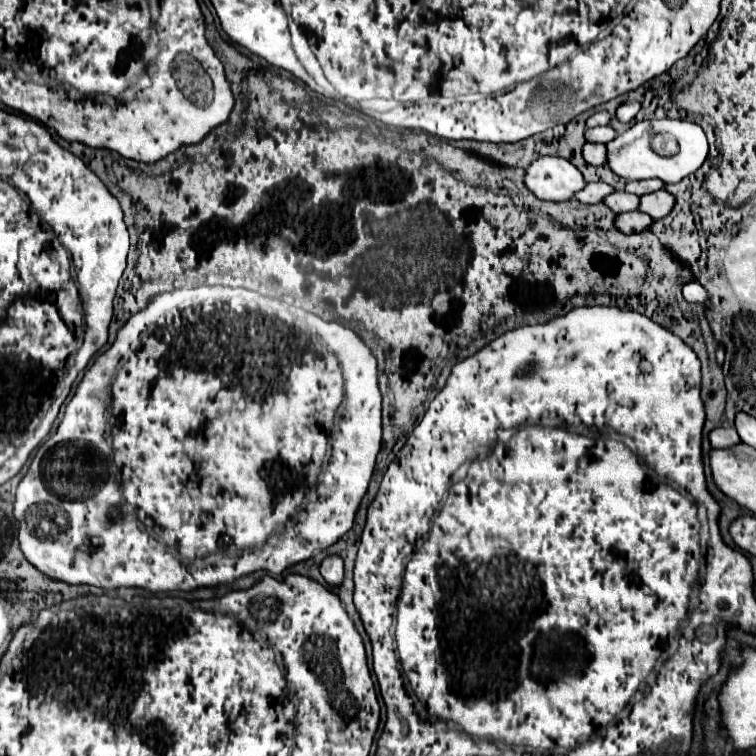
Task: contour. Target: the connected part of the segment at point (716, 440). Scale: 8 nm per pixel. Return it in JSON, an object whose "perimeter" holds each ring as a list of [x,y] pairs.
{"perimeter":[[[719,426],[709,432],[709,444],[713,448],[729,448],[735,442],[739,442],[739,434],[733,426]]]}

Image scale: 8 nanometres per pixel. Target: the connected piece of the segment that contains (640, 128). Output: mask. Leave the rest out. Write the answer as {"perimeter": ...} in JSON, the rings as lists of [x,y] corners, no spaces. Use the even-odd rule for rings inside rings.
{"perimeter":[[[641,120],[635,122],[627,132],[619,134],[615,140],[607,142],[607,168],[611,168],[611,172],[619,174],[625,180],[641,180],[641,178],[659,178],[665,184],[675,184],[681,182],[685,176],[693,174],[695,170],[701,168],[701,164],[707,158],[707,138],[705,132],[699,124],[695,122],[687,122],[687,120]],[[655,132],[667,132],[667,134],[675,134],[679,142],[679,152],[675,156],[657,156],[651,148],[649,148],[649,138]]]}

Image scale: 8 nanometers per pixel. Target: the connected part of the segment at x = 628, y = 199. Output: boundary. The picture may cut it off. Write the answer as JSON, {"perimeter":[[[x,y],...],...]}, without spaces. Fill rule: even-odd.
{"perimeter":[[[611,192],[603,198],[603,204],[607,204],[615,214],[619,214],[619,212],[627,212],[627,210],[637,210],[639,196],[627,194],[627,192]]]}

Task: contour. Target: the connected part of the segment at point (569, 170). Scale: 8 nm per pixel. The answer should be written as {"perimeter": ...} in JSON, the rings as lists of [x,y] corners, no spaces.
{"perimeter":[[[539,156],[525,168],[525,186],[541,200],[569,200],[585,186],[579,170],[565,158]]]}

